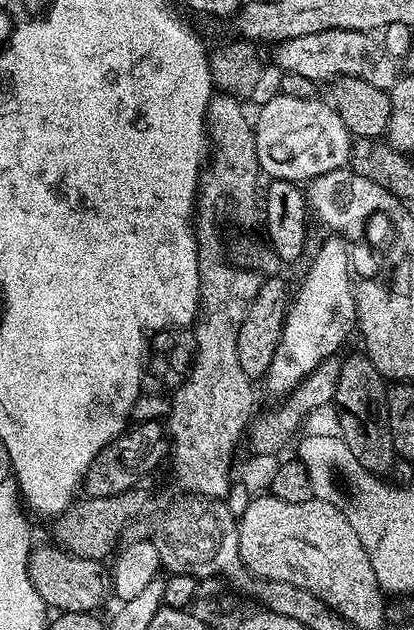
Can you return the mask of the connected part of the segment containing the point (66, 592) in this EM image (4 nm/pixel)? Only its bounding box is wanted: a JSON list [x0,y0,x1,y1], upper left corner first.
[28,546,113,613]

